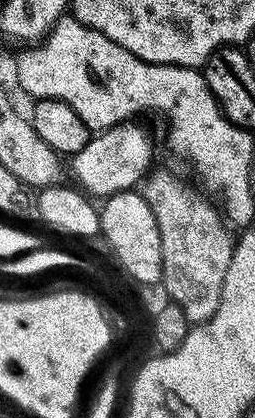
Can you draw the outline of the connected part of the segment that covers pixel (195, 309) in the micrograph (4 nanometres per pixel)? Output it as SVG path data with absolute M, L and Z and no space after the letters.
M171 173L148 176L141 192L161 231L162 288L167 288L167 297L183 309L189 322L206 323L219 306L233 252L233 237L223 230L224 218L193 186Z

